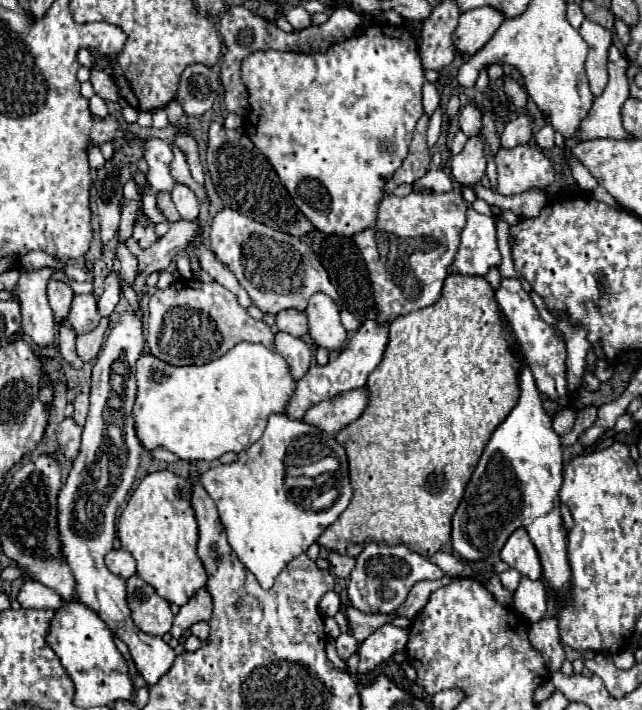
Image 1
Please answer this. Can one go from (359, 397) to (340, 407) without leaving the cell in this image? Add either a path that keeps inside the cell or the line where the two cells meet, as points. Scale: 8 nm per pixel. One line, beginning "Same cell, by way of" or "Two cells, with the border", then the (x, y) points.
Same cell, by way of (349, 404)

